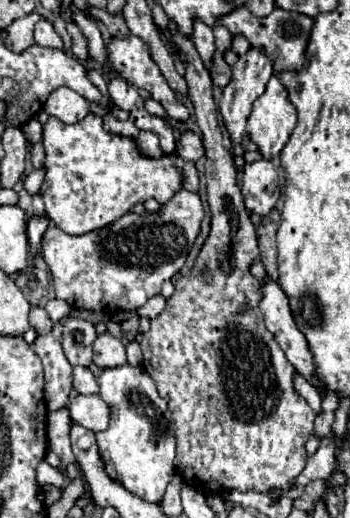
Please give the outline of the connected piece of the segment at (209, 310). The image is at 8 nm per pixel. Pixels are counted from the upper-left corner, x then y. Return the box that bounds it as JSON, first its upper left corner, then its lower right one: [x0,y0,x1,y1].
[140,22,316,496]

